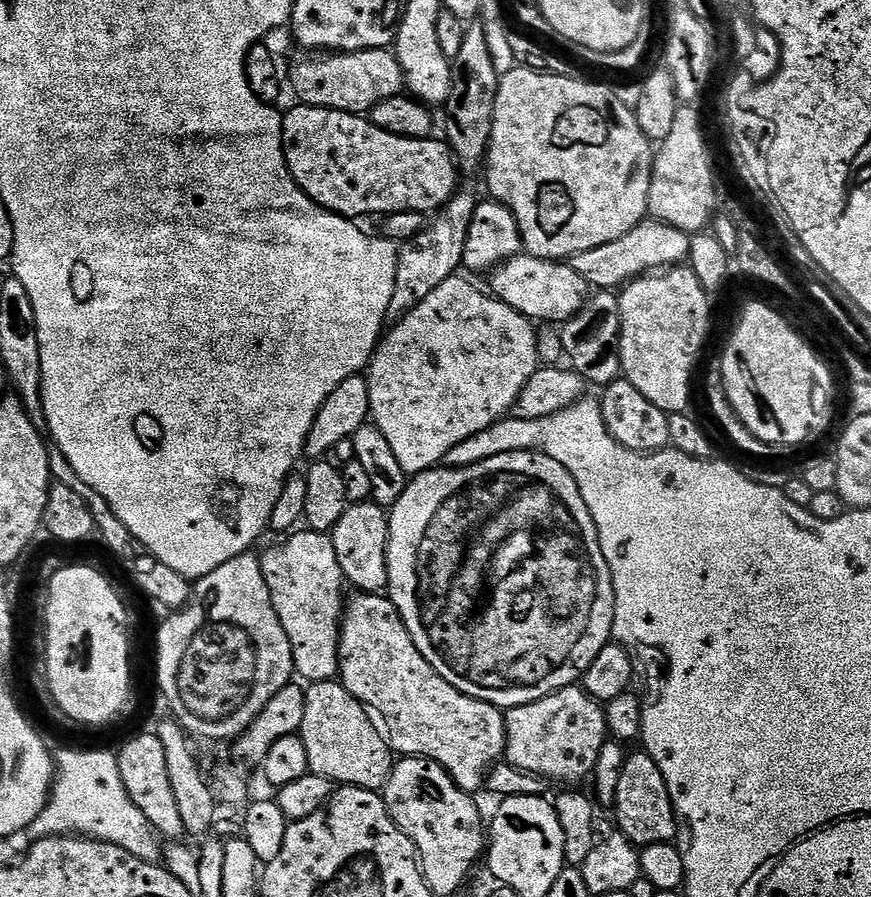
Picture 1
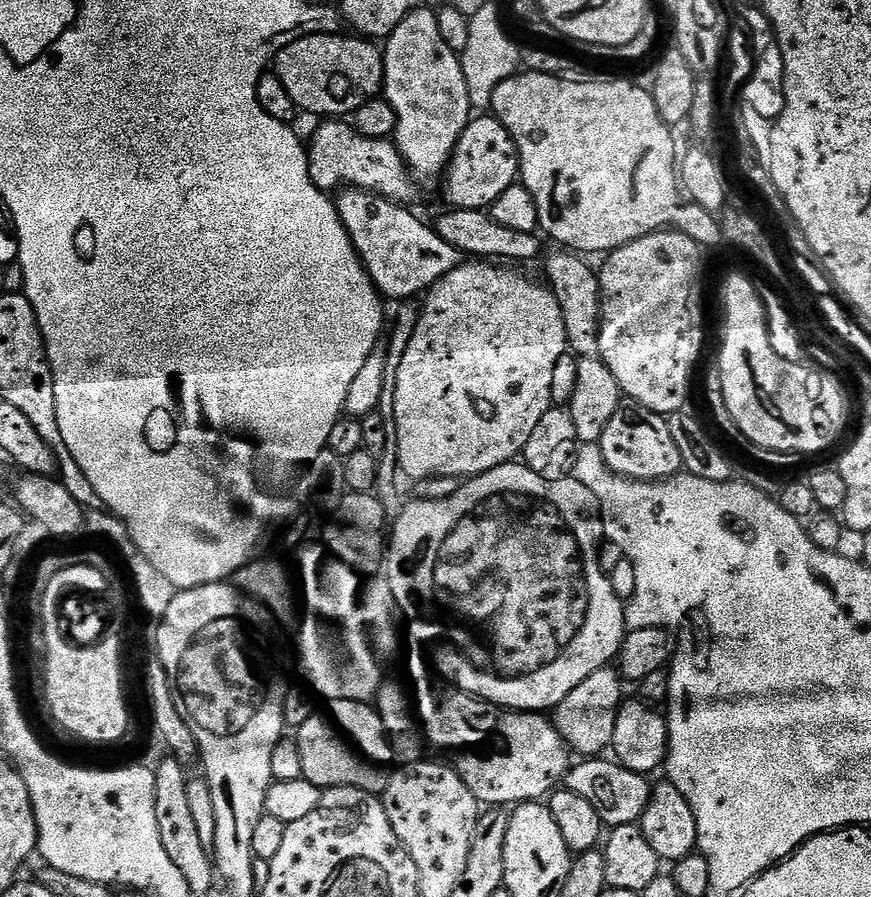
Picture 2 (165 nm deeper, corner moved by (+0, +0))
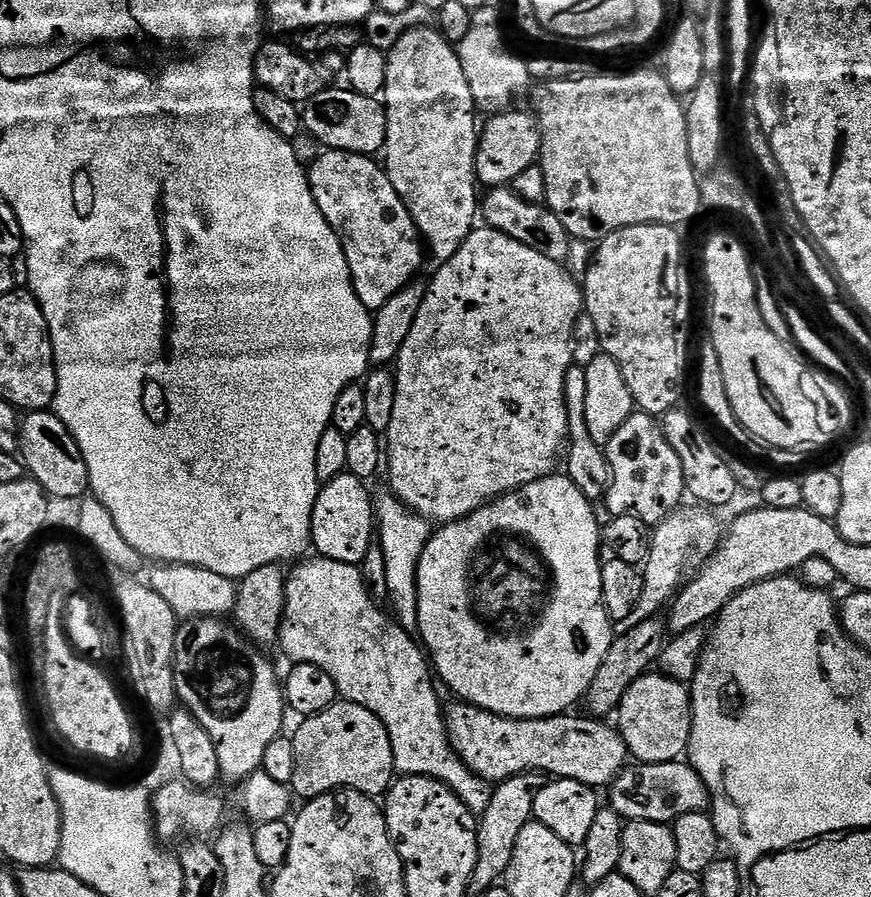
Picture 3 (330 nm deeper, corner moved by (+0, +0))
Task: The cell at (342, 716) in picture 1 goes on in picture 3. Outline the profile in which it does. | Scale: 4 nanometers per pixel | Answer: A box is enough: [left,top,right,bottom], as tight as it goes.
[290,702,394,802]

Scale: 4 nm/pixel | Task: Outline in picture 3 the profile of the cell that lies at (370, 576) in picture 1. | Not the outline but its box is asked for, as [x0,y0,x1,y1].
[311,474,373,566]

